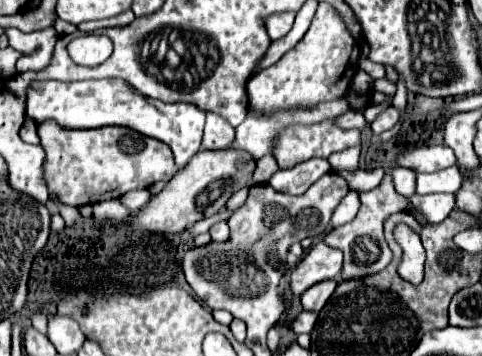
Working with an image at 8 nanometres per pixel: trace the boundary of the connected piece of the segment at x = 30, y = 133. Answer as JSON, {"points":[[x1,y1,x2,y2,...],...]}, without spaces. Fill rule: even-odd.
{"points":[[29,118,25,120,25,126,21,128,21,138,29,144,39,145,40,139,37,134,37,126,33,126,33,122,29,122]]}

